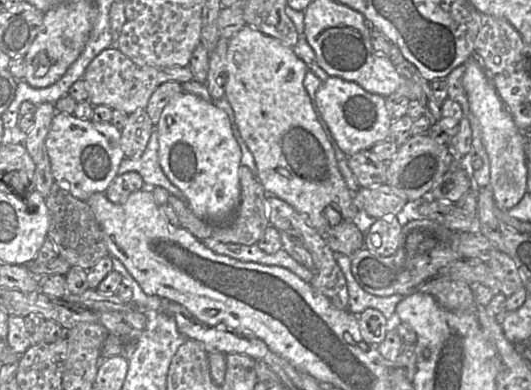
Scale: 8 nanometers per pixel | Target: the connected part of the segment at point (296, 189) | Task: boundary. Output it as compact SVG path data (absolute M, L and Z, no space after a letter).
M244 25L228 42L227 82L225 97L233 109L240 135L252 152L258 170L258 180L268 195L276 196L290 204L307 221L324 234L331 226L324 211L333 206L342 221L354 221L365 233L367 219L353 202L354 193L349 190L339 170L335 151L315 114L303 81L307 65L296 56L293 49L280 40Z

